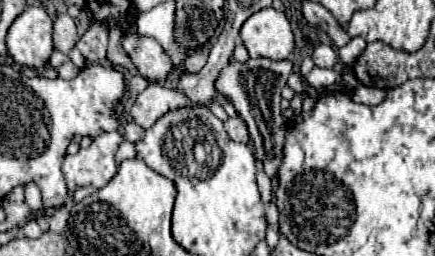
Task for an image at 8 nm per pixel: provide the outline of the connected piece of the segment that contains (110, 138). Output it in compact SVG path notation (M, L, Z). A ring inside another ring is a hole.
M117 131L103 133L93 139L87 149L79 149L75 155L65 157L65 181L67 189L75 191L83 185L93 185L95 189L103 187L115 173L115 149L121 143Z

